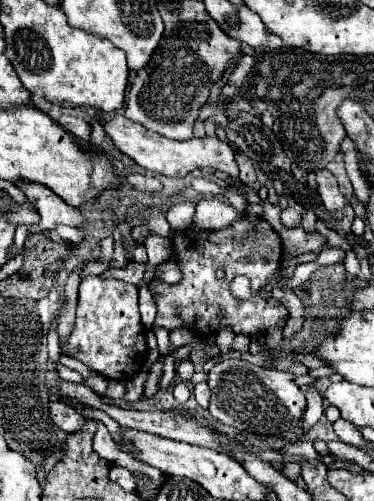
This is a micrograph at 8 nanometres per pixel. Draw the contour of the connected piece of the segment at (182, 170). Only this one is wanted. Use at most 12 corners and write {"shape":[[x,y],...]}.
{"shape":[[123,114],[103,124],[141,168],[183,178],[197,168],[239,176],[229,142],[169,140]]}

